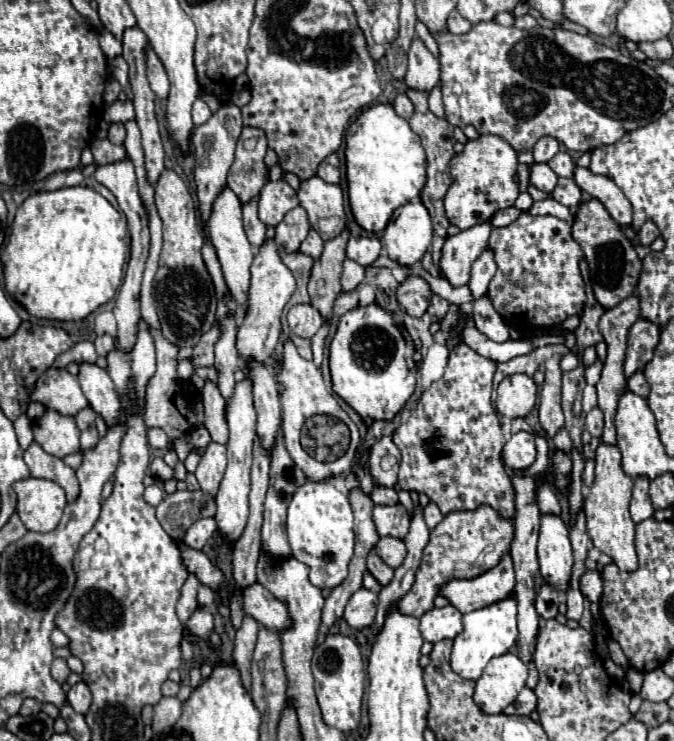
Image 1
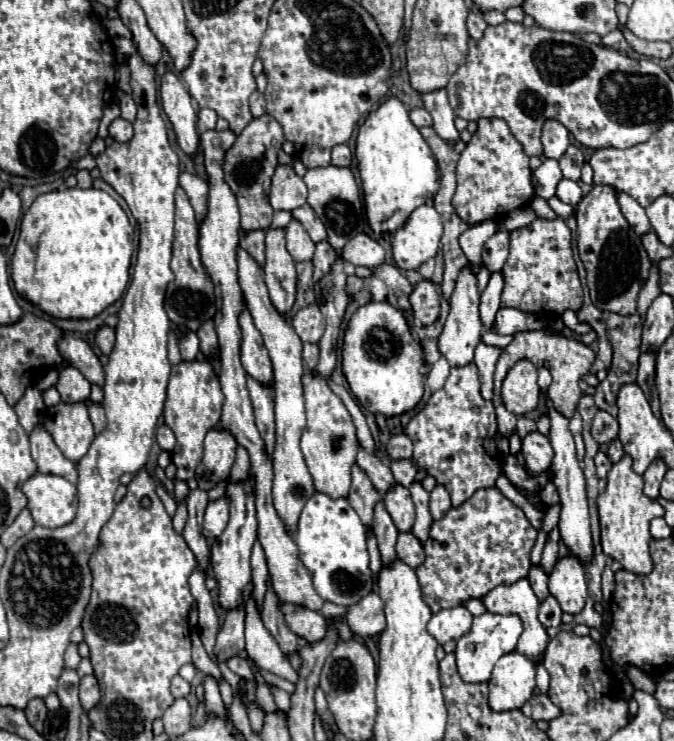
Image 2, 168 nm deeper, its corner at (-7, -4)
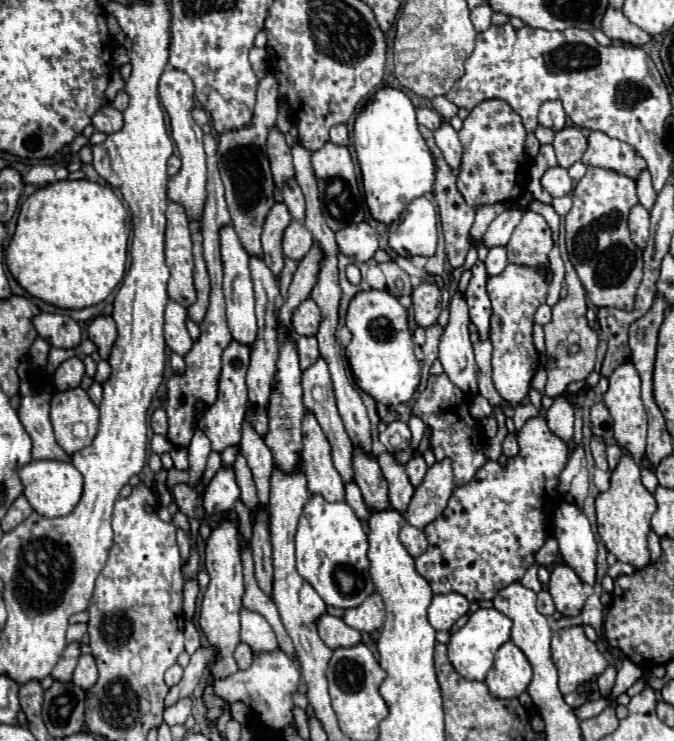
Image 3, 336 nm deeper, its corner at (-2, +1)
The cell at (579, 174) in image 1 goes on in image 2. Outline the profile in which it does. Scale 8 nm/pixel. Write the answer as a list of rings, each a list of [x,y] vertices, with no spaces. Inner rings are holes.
[[[620,192],[620,194],[618,194],[618,202],[620,202],[620,208],[622,208],[624,218],[628,220],[628,224],[632,226],[632,230],[634,230],[638,236],[644,236],[644,234],[648,234],[648,232],[652,230],[650,220],[648,220],[644,208],[642,208],[634,198],[630,198],[628,194],[622,194],[622,192]]]

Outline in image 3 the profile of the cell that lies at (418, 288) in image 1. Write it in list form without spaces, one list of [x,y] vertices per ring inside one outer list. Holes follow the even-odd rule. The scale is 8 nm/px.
[[[423,281],[419,287],[413,289],[413,309],[415,309],[415,321],[421,327],[429,327],[439,317],[439,299],[441,291],[437,285]]]

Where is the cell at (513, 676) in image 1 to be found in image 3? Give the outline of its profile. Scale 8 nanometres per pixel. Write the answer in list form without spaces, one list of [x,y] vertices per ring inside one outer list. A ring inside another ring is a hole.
[[[507,641],[495,653],[495,663],[487,673],[487,687],[495,699],[515,699],[531,683],[531,665],[515,643]]]

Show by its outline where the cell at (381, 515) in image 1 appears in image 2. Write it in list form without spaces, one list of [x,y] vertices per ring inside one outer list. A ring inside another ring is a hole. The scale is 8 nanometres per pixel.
[[[394,484],[384,494],[384,504],[386,504],[386,510],[390,512],[396,528],[400,532],[410,532],[410,528],[414,524],[414,504],[412,504],[412,498],[408,496],[408,488]]]

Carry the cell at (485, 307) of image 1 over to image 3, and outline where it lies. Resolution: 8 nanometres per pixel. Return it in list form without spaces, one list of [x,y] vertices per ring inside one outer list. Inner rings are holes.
[[[493,247],[493,249],[489,249],[487,261],[485,261],[487,275],[489,277],[499,275],[505,269],[505,265],[507,265],[507,251],[505,251],[505,247]]]

